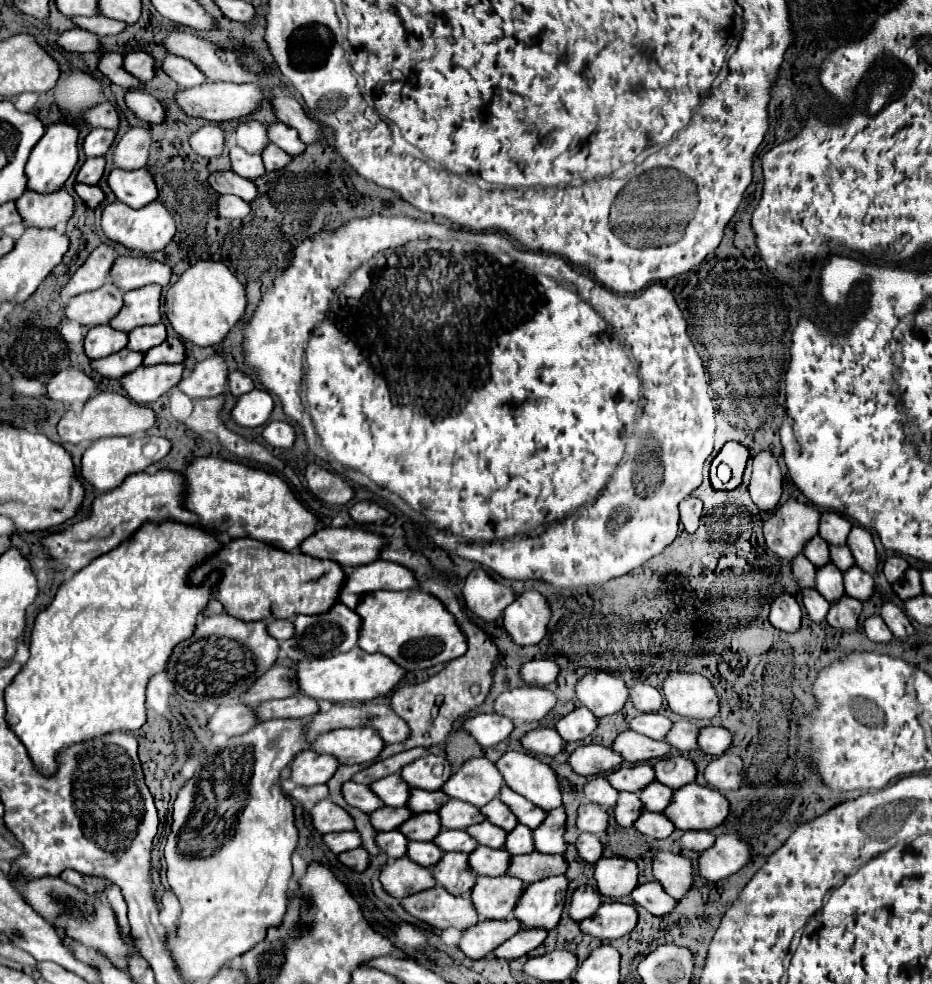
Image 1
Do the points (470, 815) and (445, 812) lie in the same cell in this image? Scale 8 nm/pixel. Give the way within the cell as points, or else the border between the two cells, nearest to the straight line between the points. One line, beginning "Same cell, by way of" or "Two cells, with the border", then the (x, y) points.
Same cell, by way of (459, 810)

